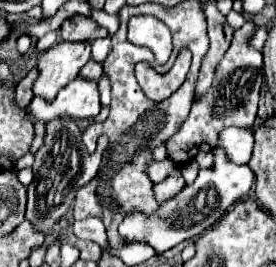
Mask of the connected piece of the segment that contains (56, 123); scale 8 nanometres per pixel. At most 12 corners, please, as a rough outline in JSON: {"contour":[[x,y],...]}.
{"contour":[[71,118],[47,122],[25,218],[49,236],[99,174]]}

